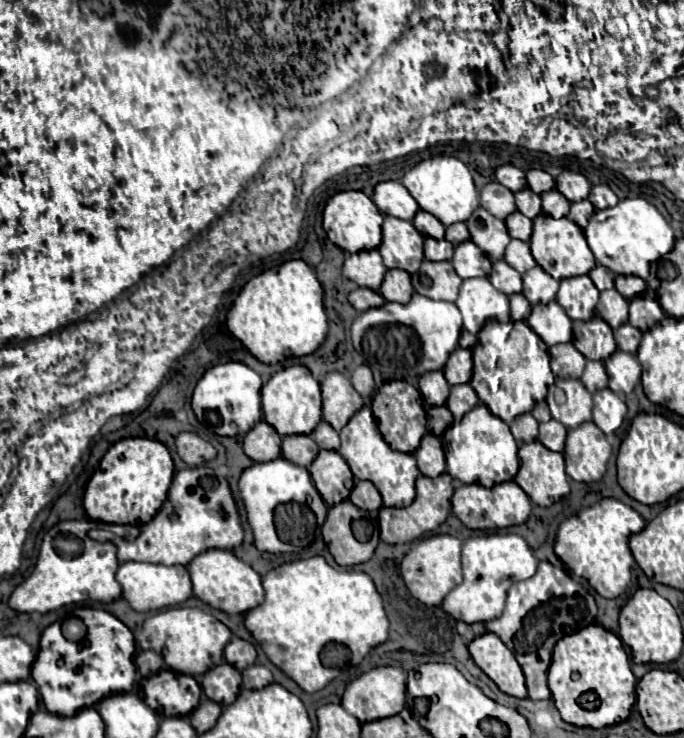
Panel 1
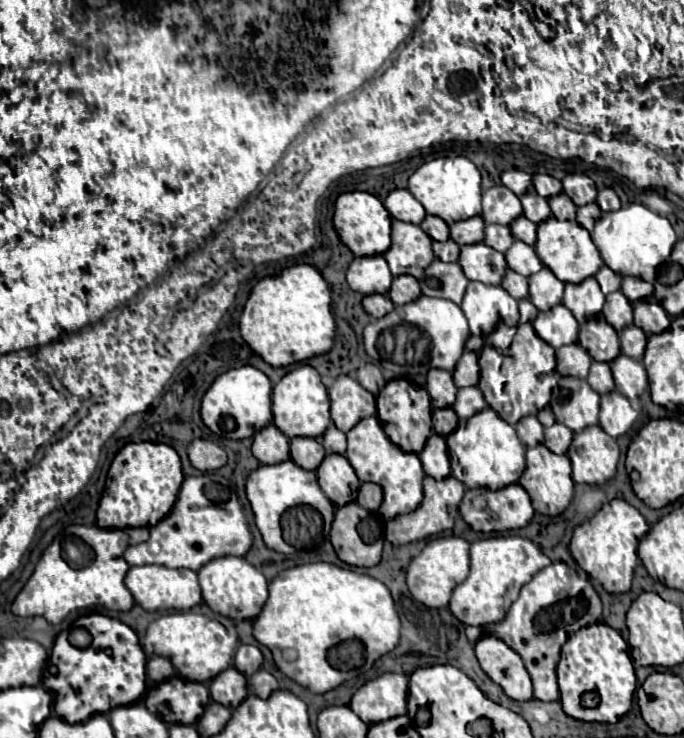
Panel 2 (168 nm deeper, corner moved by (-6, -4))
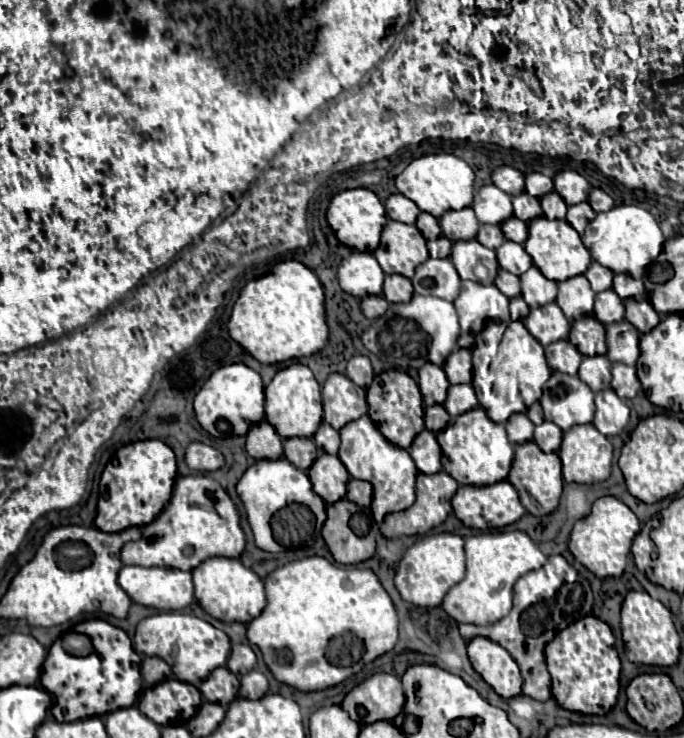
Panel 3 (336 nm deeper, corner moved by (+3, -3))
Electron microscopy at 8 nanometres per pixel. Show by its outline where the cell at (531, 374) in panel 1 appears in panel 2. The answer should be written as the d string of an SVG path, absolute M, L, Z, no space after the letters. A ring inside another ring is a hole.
M501 319L496 329L484 338L484 347L479 353L480 379L482 391L488 406L494 409L504 421L516 425L526 415L536 415L550 401L552 387L558 386L556 357L554 349L542 341L531 323L508 327Z

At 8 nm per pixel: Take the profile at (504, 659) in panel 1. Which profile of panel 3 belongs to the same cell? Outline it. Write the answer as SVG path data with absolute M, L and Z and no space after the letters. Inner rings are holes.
M473 638L467 644L475 672L503 698L521 694L521 674L511 654L489 638Z

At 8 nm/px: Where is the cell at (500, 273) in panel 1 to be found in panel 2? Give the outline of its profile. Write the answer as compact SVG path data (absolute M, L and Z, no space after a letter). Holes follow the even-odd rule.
M512 269L506 271L502 279L502 287L514 297L514 299L526 299L528 297L528 279L520 273L514 273Z

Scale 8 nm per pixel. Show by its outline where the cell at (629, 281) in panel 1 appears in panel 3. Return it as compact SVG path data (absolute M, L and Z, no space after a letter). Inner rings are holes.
M615 274L613 290L619 294L619 298L635 298L635 300L645 300L647 298L643 282L631 278L629 274Z

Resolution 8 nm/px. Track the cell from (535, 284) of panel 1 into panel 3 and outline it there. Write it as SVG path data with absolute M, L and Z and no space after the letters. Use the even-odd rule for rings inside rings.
M531 266L521 278L521 298L529 304L529 308L539 308L541 304L549 304L557 296L557 282L545 278L537 266Z

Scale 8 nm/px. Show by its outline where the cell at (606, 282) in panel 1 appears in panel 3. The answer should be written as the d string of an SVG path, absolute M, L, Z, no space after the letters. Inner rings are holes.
M593 262L593 264L589 266L589 270L585 272L585 276L587 276L587 280L591 282L593 292L609 290L609 288L611 288L611 284L613 284L613 272L611 272L609 268L605 268L605 266L601 266L601 264L597 264L597 262Z

